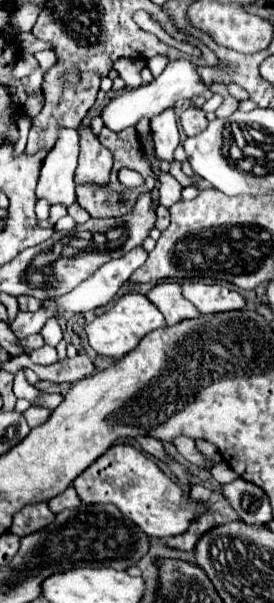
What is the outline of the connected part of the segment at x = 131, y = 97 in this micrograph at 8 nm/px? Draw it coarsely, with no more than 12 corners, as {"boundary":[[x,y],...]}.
{"boundary":[[185,57],[139,89],[117,95],[103,107],[113,131],[133,127],[179,99],[210,99]]}

